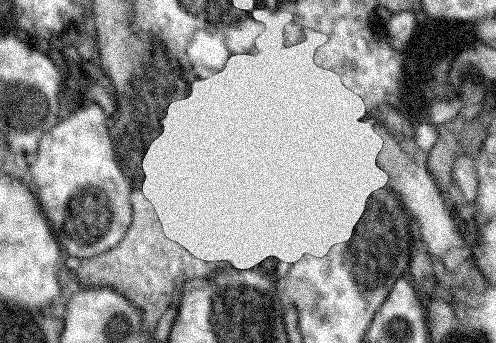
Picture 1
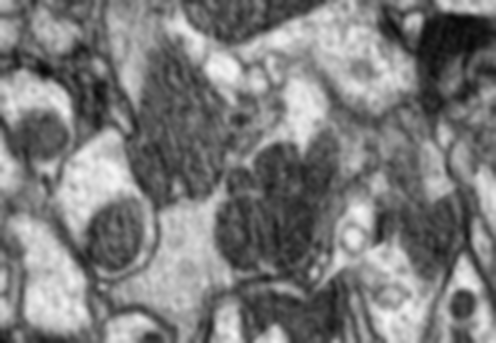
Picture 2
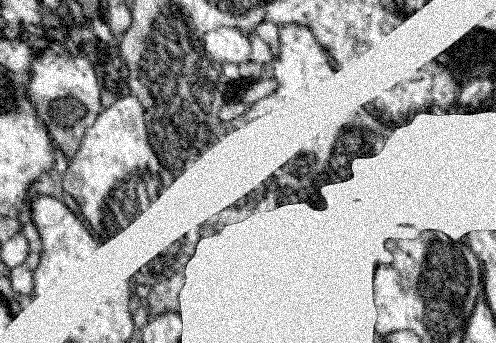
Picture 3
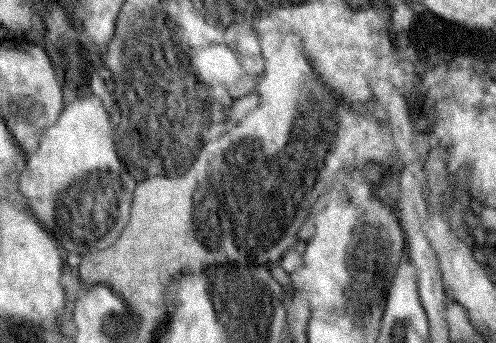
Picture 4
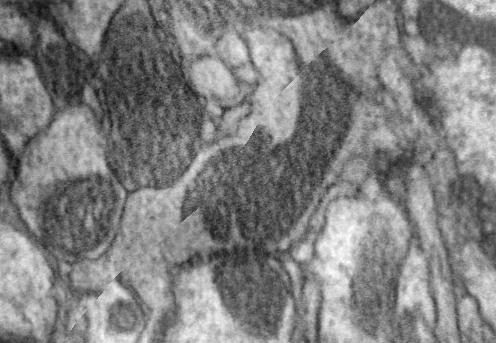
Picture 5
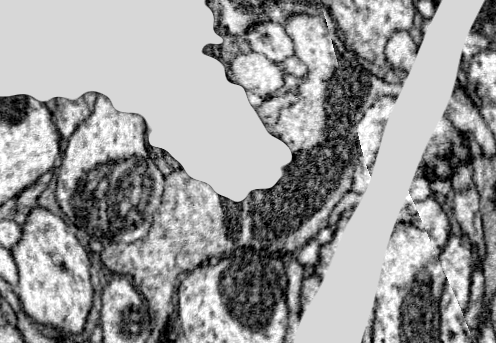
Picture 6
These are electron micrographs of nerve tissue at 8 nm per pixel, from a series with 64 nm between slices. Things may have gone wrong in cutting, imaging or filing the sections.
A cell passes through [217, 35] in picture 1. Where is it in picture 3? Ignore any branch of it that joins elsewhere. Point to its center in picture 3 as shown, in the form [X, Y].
[226, 45]

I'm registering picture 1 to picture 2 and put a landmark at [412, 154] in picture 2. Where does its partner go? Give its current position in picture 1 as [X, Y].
[392, 153]

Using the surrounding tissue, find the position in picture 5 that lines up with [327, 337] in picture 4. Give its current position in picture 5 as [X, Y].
[336, 327]

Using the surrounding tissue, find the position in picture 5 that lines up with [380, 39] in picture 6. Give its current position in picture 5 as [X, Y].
[365, 55]

